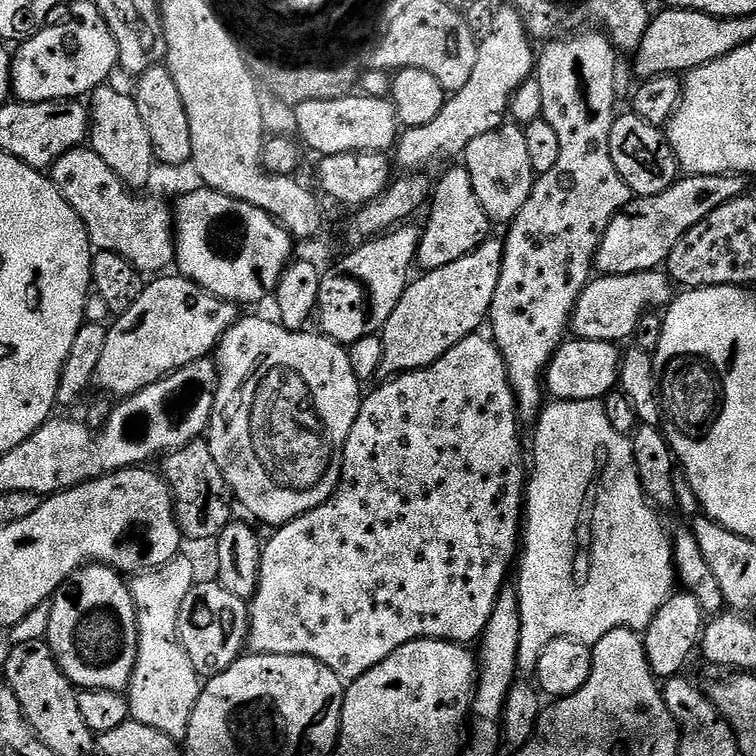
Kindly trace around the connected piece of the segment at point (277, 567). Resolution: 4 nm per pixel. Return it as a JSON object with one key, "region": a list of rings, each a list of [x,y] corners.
{"region":[[[484,334],[467,336],[428,368],[405,372],[384,383],[388,384],[373,387],[373,392],[363,397],[350,438],[344,443],[342,474],[332,497],[288,524],[279,525],[266,540],[260,553],[260,581],[250,601],[247,647],[253,653],[309,656],[334,670],[345,682],[356,680],[390,658],[394,650],[415,640],[450,640],[465,646],[471,645],[471,640],[479,641],[490,614],[494,614],[494,602],[506,586],[508,567],[513,567],[522,540],[522,509],[526,504],[526,452],[520,449],[522,421],[516,411],[508,367],[495,343]]]}

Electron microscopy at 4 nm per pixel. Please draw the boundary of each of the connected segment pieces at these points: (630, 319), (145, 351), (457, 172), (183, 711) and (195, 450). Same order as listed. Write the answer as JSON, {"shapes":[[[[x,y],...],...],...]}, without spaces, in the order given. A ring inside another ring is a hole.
{"shapes":[[[[664,270],[626,274],[625,276],[597,275],[584,288],[572,312],[571,331],[582,340],[621,342],[635,337],[641,320],[653,310],[667,309],[674,299],[672,277]]],[[[172,274],[153,279],[156,281],[145,287],[138,302],[119,313],[116,325],[108,328],[106,350],[102,350],[95,378],[98,388],[100,384],[104,391],[101,393],[127,398],[187,364],[211,357],[220,339],[236,325],[237,305],[219,300],[182,275],[168,275]]],[[[465,167],[450,169],[440,182],[438,180],[435,183],[429,210],[431,214],[426,226],[423,227],[417,248],[417,265],[422,266],[423,271],[442,269],[456,262],[458,258],[465,257],[479,248],[489,237],[488,230],[492,228],[492,224],[474,192]]],[[[183,555],[176,556],[161,568],[135,577],[130,584],[138,618],[139,650],[134,674],[126,689],[129,717],[177,742],[187,737],[190,714],[202,687],[177,634],[182,603],[194,584],[193,567]]],[[[198,439],[176,452],[168,453],[163,457],[162,464],[162,475],[175,501],[176,524],[181,537],[216,540],[224,527],[233,523],[234,496],[222,470],[218,470],[218,462],[214,462],[214,454],[210,454],[210,446],[203,439]]]]}

